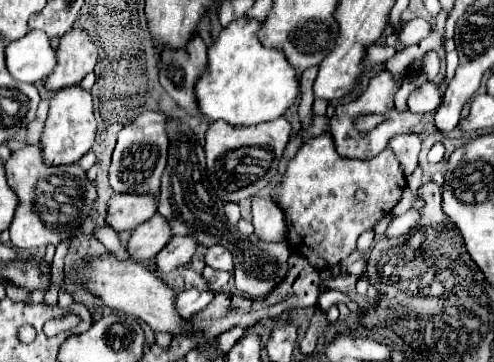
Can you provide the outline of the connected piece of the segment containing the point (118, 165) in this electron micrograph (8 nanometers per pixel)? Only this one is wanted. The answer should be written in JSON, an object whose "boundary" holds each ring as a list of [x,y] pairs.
{"boundary":[[[142,111],[118,133],[118,141],[116,141],[110,171],[108,171],[110,187],[116,193],[136,193],[136,195],[158,197],[160,177],[166,167],[166,155],[168,155],[168,137],[164,127],[166,127],[166,117],[160,111]]]}

